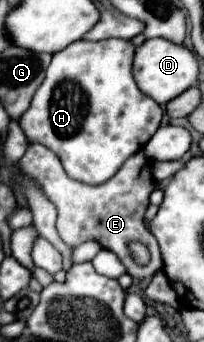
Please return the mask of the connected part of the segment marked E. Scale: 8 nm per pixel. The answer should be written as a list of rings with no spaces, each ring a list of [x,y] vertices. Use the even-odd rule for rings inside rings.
[[[28,145],[18,165],[22,171],[26,171],[26,175],[30,175],[32,179],[40,183],[48,199],[56,205],[58,209],[56,229],[68,245],[76,247],[88,239],[94,239],[104,249],[114,251],[120,257],[120,261],[126,265],[132,277],[150,277],[156,271],[160,271],[162,267],[160,247],[156,239],[150,235],[150,231],[144,227],[144,211],[148,207],[148,197],[152,193],[154,179],[150,173],[150,163],[142,151],[126,159],[126,163],[118,169],[118,173],[102,185],[86,185],[86,183],[70,179],[66,171],[62,169],[60,159],[48,147],[42,147],[42,145]],[[132,241],[144,243],[148,247],[152,257],[146,265],[138,265],[134,261],[132,251],[130,251]]]

